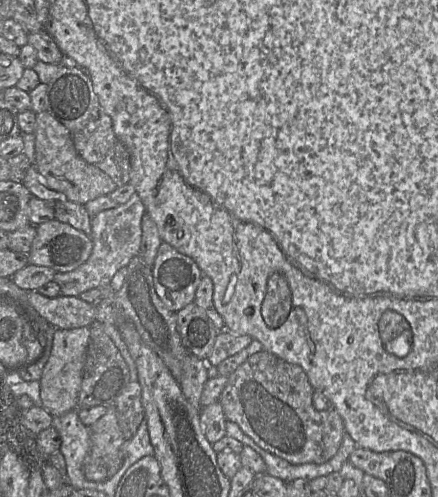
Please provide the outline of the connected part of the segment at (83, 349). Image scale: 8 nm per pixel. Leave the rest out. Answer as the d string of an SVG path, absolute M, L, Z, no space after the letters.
M89 327L53 330L51 353L39 381L42 407L53 417L77 409L89 339Z

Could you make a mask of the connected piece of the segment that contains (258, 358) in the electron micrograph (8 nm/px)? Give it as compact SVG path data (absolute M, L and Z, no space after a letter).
M262 350L249 356L249 358L228 377L228 382L221 393L219 402L222 405L226 419L237 424L243 433L250 437L262 449L288 461L291 464L323 464L328 462L338 452L345 429L343 419L334 408L325 411L318 411L314 408L313 392L314 388L311 386L306 373L300 366L291 364L266 350Z

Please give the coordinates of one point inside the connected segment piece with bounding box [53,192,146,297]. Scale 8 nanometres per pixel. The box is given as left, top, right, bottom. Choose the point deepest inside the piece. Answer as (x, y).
(116, 233)

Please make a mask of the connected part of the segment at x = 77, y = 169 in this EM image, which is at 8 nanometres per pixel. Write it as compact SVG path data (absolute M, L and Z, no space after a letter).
M47 110L37 113L34 136L34 165L50 189L64 194L70 201L85 205L100 196L111 194L117 188L111 177L80 157L70 131Z

